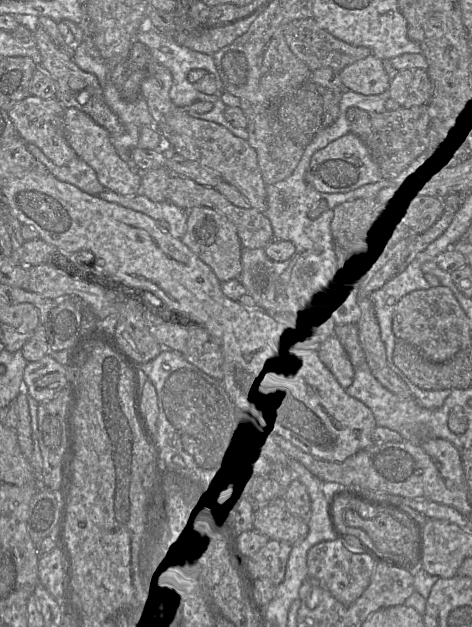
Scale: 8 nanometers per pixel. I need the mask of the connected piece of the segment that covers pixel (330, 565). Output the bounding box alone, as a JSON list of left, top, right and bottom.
[307,538,378,605]

